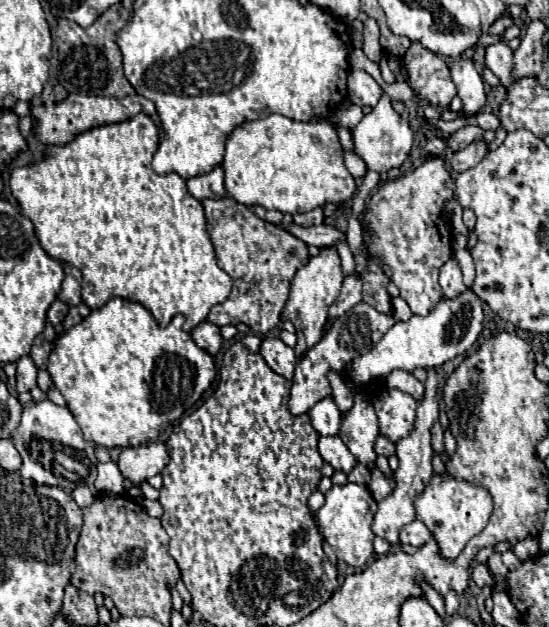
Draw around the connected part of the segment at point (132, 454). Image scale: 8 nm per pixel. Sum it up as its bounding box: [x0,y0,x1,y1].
[118,442,170,484]

